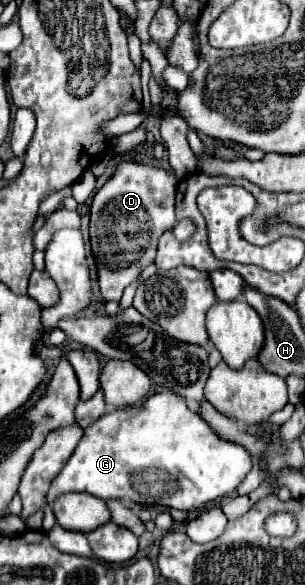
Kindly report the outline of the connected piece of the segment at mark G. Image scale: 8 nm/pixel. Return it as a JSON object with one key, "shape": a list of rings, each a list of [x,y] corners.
{"shape":[[[171,390],[149,396],[145,402],[113,410],[85,428],[85,436],[77,444],[71,460],[63,468],[63,472],[53,480],[51,490],[47,494],[47,502],[51,504],[57,496],[65,492],[87,492],[103,500],[125,498],[145,506],[167,506],[179,510],[193,510],[205,502],[223,498],[237,490],[241,480],[253,466],[251,454],[243,450],[243,446],[235,446],[235,442],[227,442],[213,432],[199,414],[191,412],[185,406],[185,400]]]}

